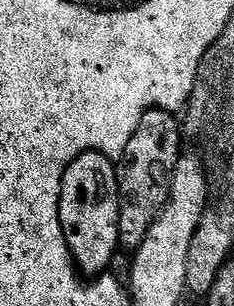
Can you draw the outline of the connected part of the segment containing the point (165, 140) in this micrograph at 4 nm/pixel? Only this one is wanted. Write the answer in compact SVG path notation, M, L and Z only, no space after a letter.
M152 107L146 111L141 117L141 125L137 125L137 133L129 137L129 145L116 164L120 198L119 241L124 250L138 250L156 216L167 203L170 177L182 154L183 139L185 140L185 135L181 130L180 120L172 112L163 111L160 107Z

